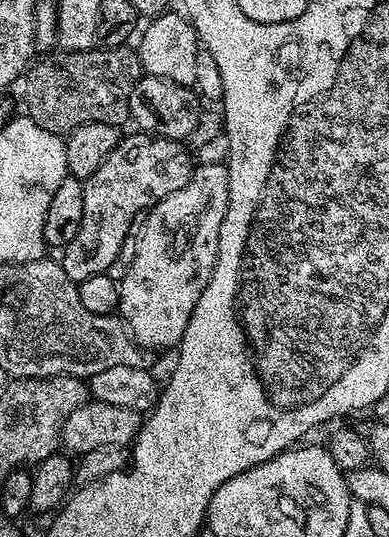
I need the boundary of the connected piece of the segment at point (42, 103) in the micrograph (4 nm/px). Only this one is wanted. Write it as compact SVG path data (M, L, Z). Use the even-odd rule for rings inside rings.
M124 46L92 51L58 49L50 54L54 53L39 63L37 60L24 75L24 111L40 129L66 137L85 123L103 123L121 128L122 122L130 119L132 89L136 89L136 81L144 74L137 50Z

